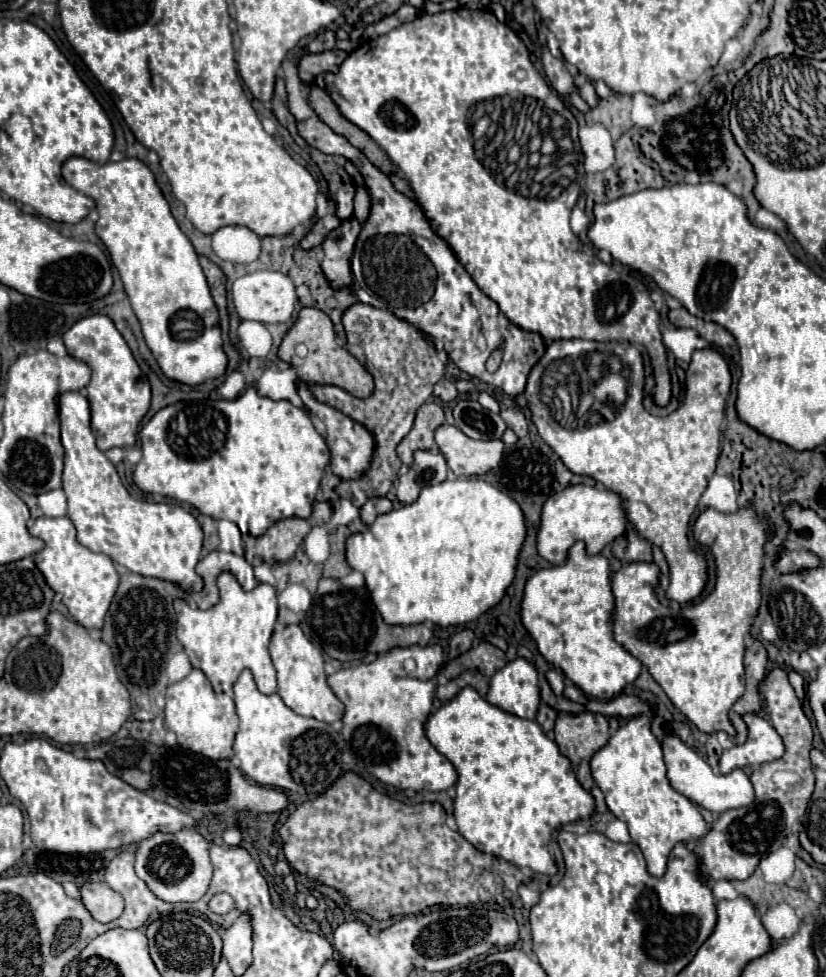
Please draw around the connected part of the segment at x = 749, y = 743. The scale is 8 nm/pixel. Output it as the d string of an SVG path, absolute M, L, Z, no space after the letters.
M746 714L744 722L748 724L748 740L742 746L724 750L720 758L720 772L728 774L744 766L762 766L764 762L780 760L784 756L784 744L774 726L758 714Z

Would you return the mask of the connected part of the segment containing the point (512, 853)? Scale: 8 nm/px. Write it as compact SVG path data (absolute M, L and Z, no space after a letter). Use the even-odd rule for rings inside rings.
M466 686L458 696L436 710L426 722L426 736L444 754L458 772L454 818L460 834L478 850L504 858L516 866L528 866L538 874L556 874L556 864L550 858L548 842L562 822L588 820L594 814L594 796L580 786L572 764L560 754L558 744L550 740L536 720L522 720L514 714L502 712L486 702L474 688Z

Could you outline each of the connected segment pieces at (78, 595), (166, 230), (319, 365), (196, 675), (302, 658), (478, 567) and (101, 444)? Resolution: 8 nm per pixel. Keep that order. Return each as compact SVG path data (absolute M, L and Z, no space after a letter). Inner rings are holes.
M40 516L30 526L30 534L46 542L44 550L40 550L34 556L34 562L38 564L40 572L46 576L50 588L62 594L62 602L70 610L72 618L84 628L102 628L104 616L110 608L110 602L116 594L118 580L120 580L114 562L106 554L96 554L86 546L82 546L76 540L76 528L68 516L62 518Z
M74 156L64 162L62 178L78 192L96 200L100 214L96 234L106 244L112 264L120 272L124 290L142 324L144 340L162 372L170 380L188 386L222 376L228 356L222 348L218 308L198 254L188 236L178 228L150 168L138 158L96 164Z
M302 308L298 312L296 322L292 324L292 328L282 338L282 344L278 348L278 358L292 364L292 368L298 372L298 378L306 384L340 386L340 388L344 388L346 392L350 392L358 398L368 398L374 390L374 382L372 382L370 372L346 348L340 348L336 344L336 334L334 334L332 320L318 308ZM298 342L308 346L308 356L306 358L296 356L294 348L296 348Z
M194 668L184 680L168 686L164 724L178 738L178 744L186 750L202 754L210 760L230 758L234 736L238 732L238 718L234 712L234 701L227 694L218 694L212 690L206 674Z
M296 624L280 628L272 634L270 656L278 672L278 694L288 708L292 708L300 716L312 716L328 724L344 716L344 704L338 700L338 696L326 682L322 652L302 634L302 630Z
M458 478L454 482L444 480L436 486L426 486L420 492L420 498L408 506L400 506L388 514L382 514L376 518L376 522L372 524L372 528L368 528L366 532L360 534L352 534L346 542L346 558L348 564L362 572L366 578L366 588L372 594L372 600L376 604L376 608L380 610L382 618L386 620L386 624L420 624L420 622L432 622L438 626L460 626L466 622L476 620L480 614L484 614L486 610L494 608L502 596L506 594L508 586L514 580L516 574L516 566L518 566L518 554L522 550L526 538L526 522L524 522L524 512L520 508L520 504L516 500L512 500L510 496L506 496L504 492L500 492L498 488L494 488L492 484L478 480L478 478Z
M104 314L80 318L62 338L68 354L92 368L92 380L86 386L86 392L92 406L92 428L98 448L106 452L116 446L134 446L138 424L150 408L150 382L136 364L126 340Z

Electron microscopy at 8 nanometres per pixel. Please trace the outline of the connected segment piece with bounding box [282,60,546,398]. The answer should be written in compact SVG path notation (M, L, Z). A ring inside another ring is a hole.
M286 60L282 68L286 74L290 112L296 118L298 134L320 152L340 154L352 160L366 180L372 198L372 210L368 222L362 226L362 232L354 248L354 258L352 258L354 282L360 288L364 288L368 294L386 302L388 310L394 316L442 340L444 350L460 370L464 370L474 378L480 378L482 382L494 388L504 390L512 398L522 394L532 366L544 356L546 346L542 338L534 332L526 332L510 324L510 320L500 312L498 304L492 302L476 286L476 282L460 264L448 242L432 230L432 224L426 218L424 210L414 200L398 192L392 180L384 172L380 172L358 148L354 148L344 136L336 134L330 126L326 126L318 118L318 114L308 104L296 66ZM504 342L506 348L502 348L500 370L490 374L486 370L486 360L496 348L504 346Z

